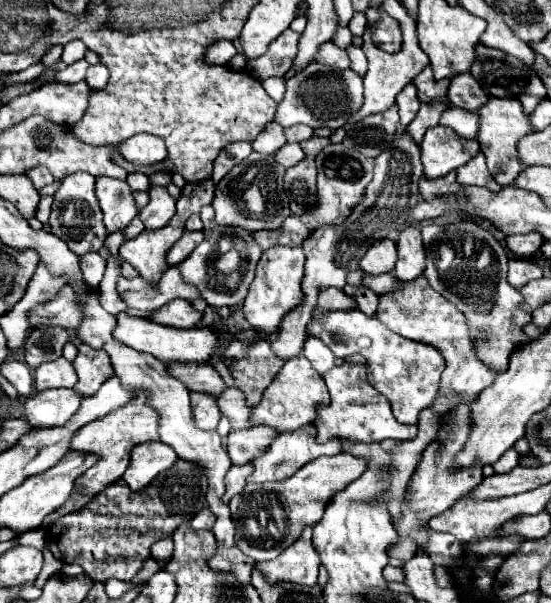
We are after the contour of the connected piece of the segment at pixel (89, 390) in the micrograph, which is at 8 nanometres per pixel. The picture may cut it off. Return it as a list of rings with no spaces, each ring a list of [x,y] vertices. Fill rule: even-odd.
[[[79,344],[77,350],[79,352],[73,360],[73,366],[79,376],[79,382],[75,384],[75,390],[79,390],[79,394],[83,396],[91,396],[113,374],[113,368],[103,350],[95,350],[87,344]]]

